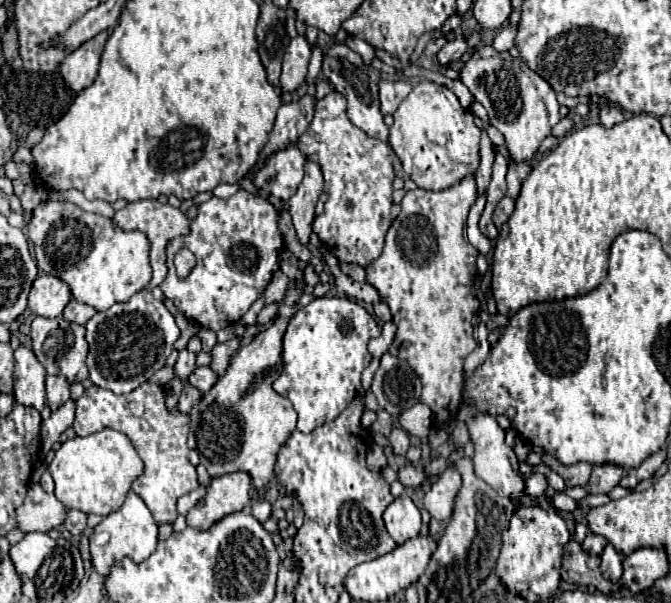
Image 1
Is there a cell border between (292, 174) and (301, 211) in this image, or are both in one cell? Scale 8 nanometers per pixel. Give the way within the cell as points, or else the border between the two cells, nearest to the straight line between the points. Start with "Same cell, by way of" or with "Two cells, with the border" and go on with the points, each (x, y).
Two cells, with the border (286, 201), (298, 190), (305, 175), (304, 165), (307, 160)

